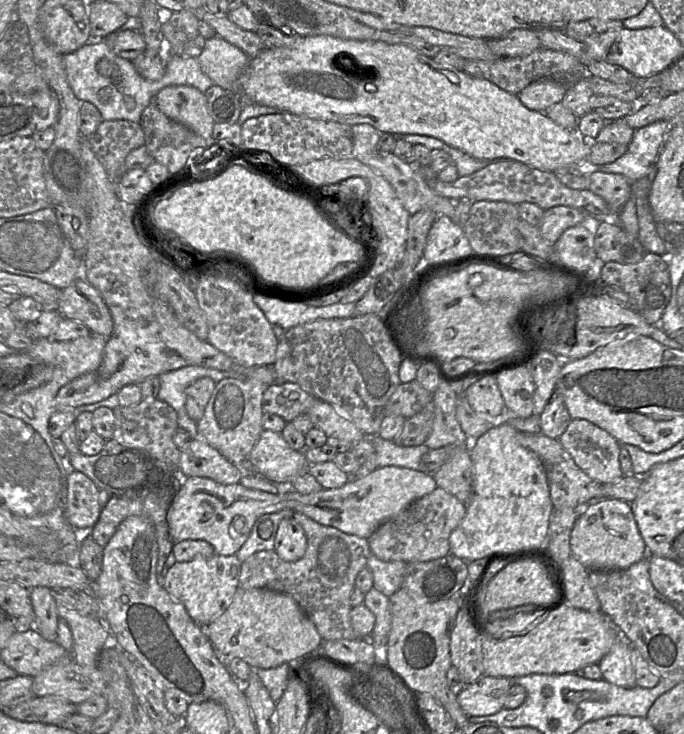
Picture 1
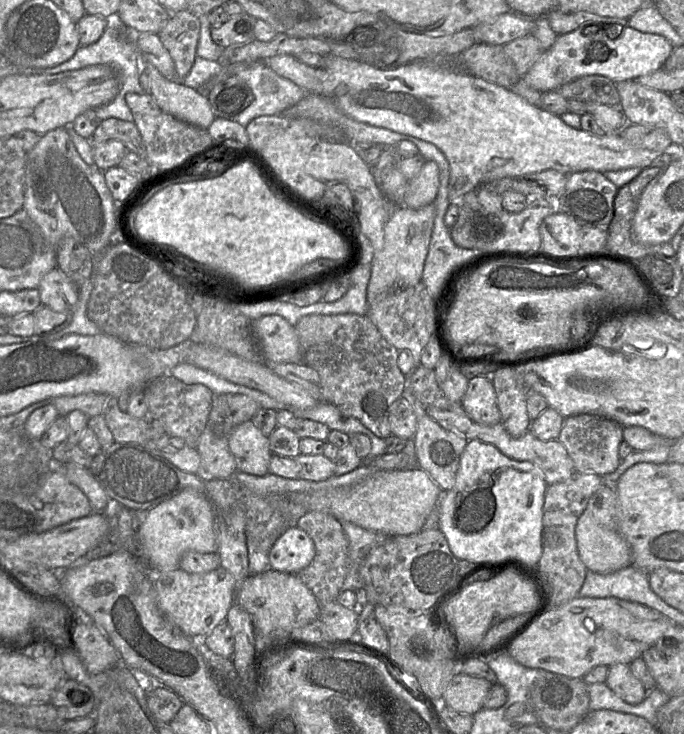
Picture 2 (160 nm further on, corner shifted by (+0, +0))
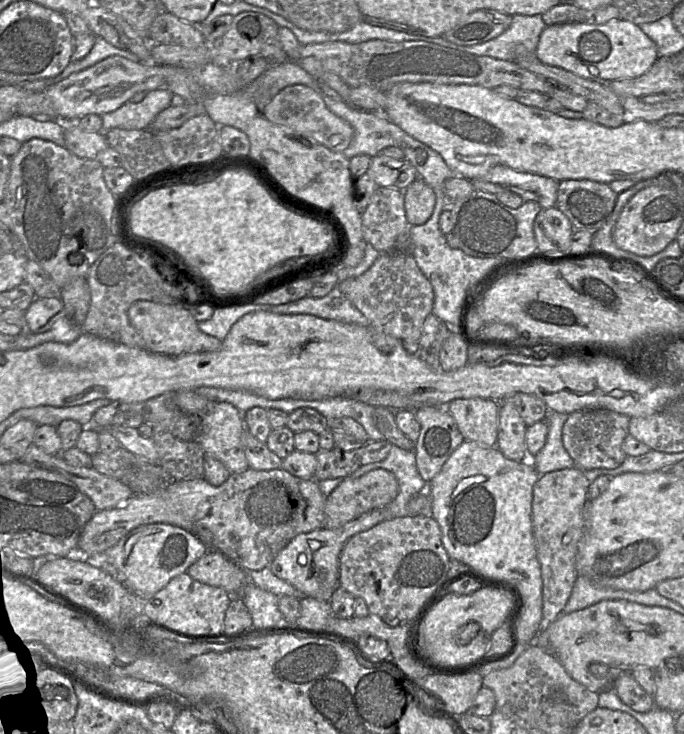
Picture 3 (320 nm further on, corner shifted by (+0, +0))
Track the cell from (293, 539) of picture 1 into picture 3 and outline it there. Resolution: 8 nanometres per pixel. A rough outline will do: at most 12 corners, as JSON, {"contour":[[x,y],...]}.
{"contour":[[386,507],[291,539],[270,564],[303,596],[330,601],[353,535],[391,519]]}

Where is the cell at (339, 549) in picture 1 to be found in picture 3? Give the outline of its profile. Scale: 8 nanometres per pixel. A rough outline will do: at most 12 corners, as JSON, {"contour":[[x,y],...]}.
{"contour":[[374,469],[344,478],[327,496],[326,529],[385,507],[395,475]]}

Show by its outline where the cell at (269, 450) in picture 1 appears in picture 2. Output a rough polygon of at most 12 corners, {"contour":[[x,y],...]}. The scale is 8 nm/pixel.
{"contour":[[251,420],[234,427],[228,447],[237,471],[269,473],[269,439]]}

